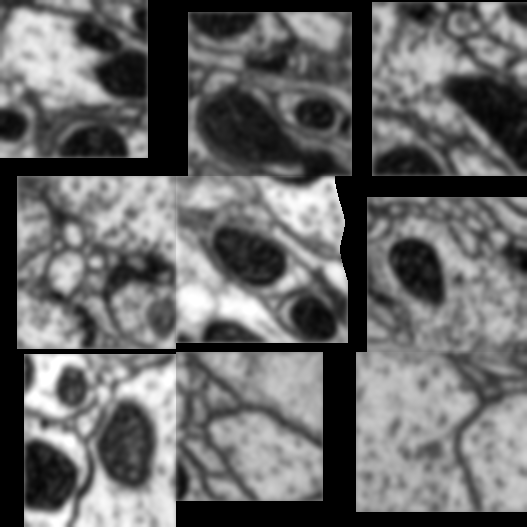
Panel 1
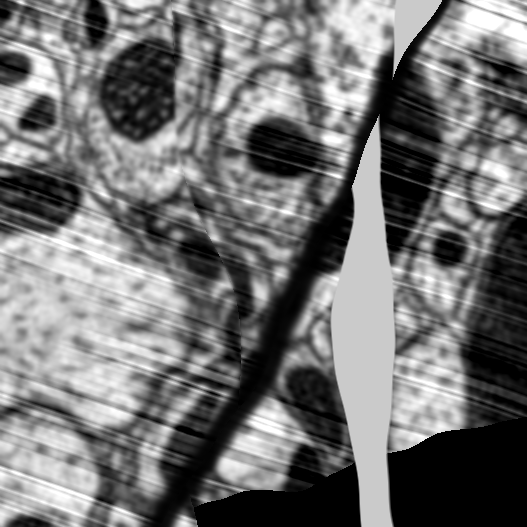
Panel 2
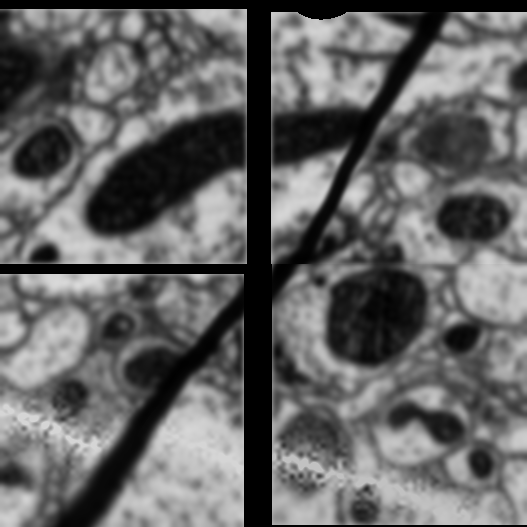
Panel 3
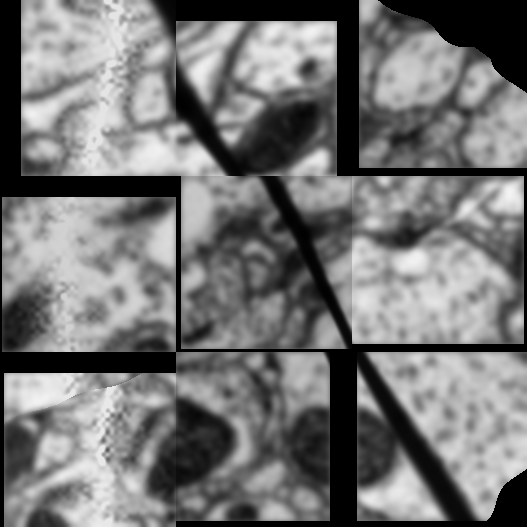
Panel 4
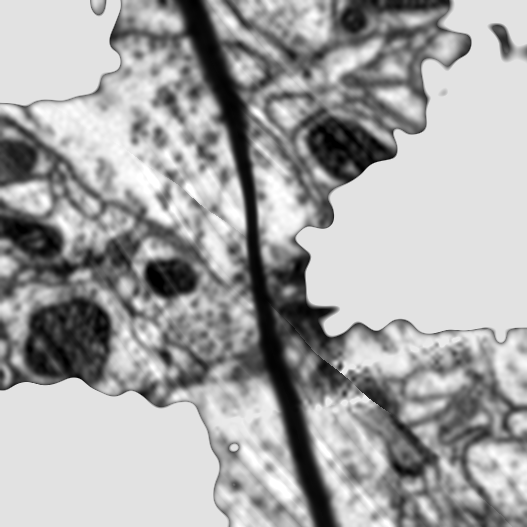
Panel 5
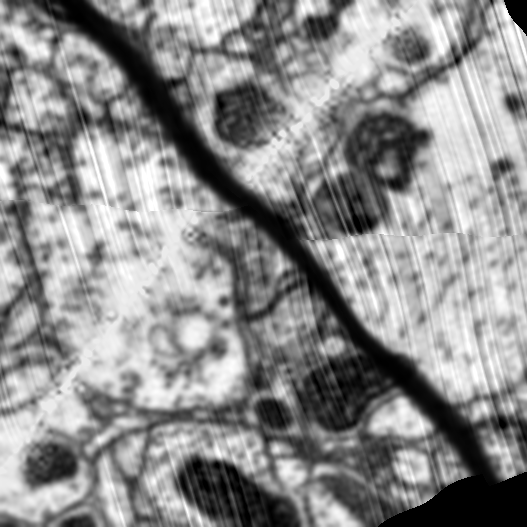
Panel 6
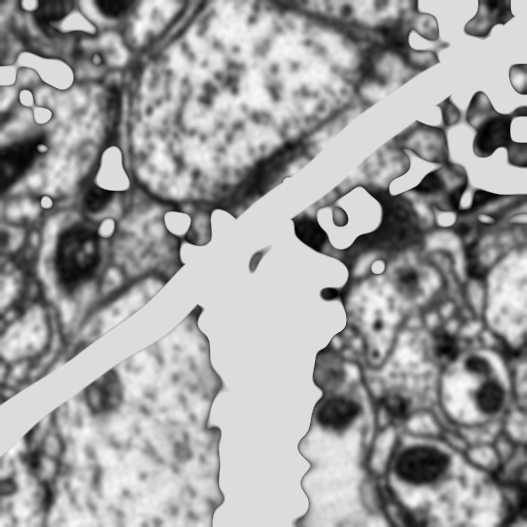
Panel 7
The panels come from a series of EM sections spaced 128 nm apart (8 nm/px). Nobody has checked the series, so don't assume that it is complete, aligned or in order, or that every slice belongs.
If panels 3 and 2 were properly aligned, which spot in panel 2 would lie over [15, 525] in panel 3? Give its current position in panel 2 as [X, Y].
[128, 500]

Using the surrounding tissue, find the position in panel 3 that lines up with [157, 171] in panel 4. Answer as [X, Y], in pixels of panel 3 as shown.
[140, 174]

